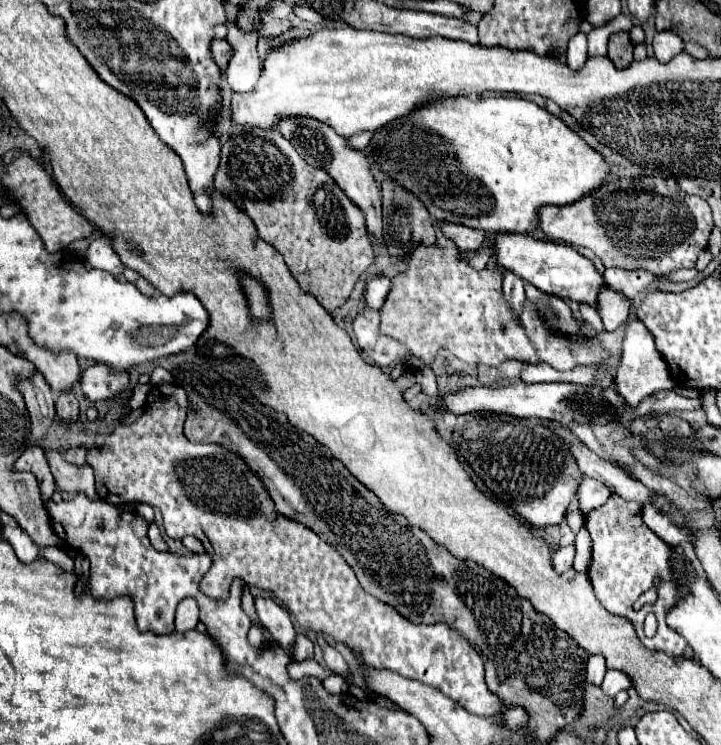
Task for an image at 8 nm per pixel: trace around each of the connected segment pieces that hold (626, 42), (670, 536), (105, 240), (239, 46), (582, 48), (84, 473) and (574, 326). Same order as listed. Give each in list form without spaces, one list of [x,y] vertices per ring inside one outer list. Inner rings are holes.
[[[625,31],[613,33],[609,37],[609,53],[607,55],[617,67],[627,67],[627,63],[631,63],[631,59],[633,59],[633,43],[629,39],[629,33],[625,33]]]
[[[645,505],[643,507],[643,521],[659,539],[663,539],[671,547],[679,545],[681,541],[689,541],[691,543],[691,535],[685,529],[677,527],[675,523],[671,523],[671,519],[661,515],[653,505]]]
[[[97,237],[91,241],[91,245],[85,253],[85,263],[93,269],[103,269],[115,277],[121,277],[121,273],[125,269],[125,265],[113,251],[109,237]]]
[[[237,23],[229,25],[227,41],[233,47],[233,59],[229,61],[225,75],[227,85],[233,91],[251,91],[259,81],[261,59],[257,55],[257,39],[255,33],[241,31]]]
[[[579,31],[575,37],[571,37],[565,55],[567,55],[567,65],[571,69],[581,69],[585,65],[585,61],[587,61],[587,35],[583,31]]]
[[[47,451],[47,463],[49,463],[55,483],[61,491],[71,491],[71,493],[81,491],[89,499],[97,499],[91,465],[87,465],[87,463],[81,467],[71,465],[63,459],[63,455],[59,451]]]
[[[525,285],[525,293],[527,293],[527,301],[537,303],[539,313],[543,313],[543,317],[547,319],[547,323],[553,329],[565,331],[565,333],[577,333],[579,331],[579,323],[575,321],[565,299],[555,297],[555,295],[547,295],[547,293],[535,289],[533,285]]]

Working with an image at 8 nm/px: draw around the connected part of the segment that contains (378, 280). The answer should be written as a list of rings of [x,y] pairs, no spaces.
[[[373,277],[367,283],[367,305],[371,309],[381,309],[385,299],[387,299],[389,289],[391,289],[391,279],[389,277]]]

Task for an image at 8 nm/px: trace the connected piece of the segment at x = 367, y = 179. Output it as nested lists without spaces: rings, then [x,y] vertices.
[[[295,117],[295,121],[279,121],[279,131],[291,141],[291,145],[309,165],[317,165],[325,169],[337,181],[337,185],[349,195],[349,199],[365,213],[367,229],[377,239],[381,239],[383,237],[381,233],[381,189],[373,173],[369,171],[367,157],[361,151],[349,147],[349,139],[339,137],[329,125],[323,125],[321,121],[315,121],[309,117]]]

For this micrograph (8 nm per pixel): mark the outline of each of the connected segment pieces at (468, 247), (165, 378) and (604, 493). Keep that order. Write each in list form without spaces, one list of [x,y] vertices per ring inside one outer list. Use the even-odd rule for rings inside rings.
[[[437,223],[445,235],[455,241],[455,245],[461,249],[461,251],[479,251],[485,237],[483,237],[483,231],[479,229],[467,229],[465,225],[451,225],[451,223]]]
[[[155,367],[153,373],[151,373],[151,385],[161,385],[161,383],[173,383],[173,377],[167,369]]]
[[[583,479],[581,487],[579,487],[579,491],[577,491],[581,513],[587,515],[587,513],[591,513],[591,509],[599,509],[599,505],[603,505],[609,495],[611,495],[611,491],[609,491],[607,485],[603,485],[601,481]]]

